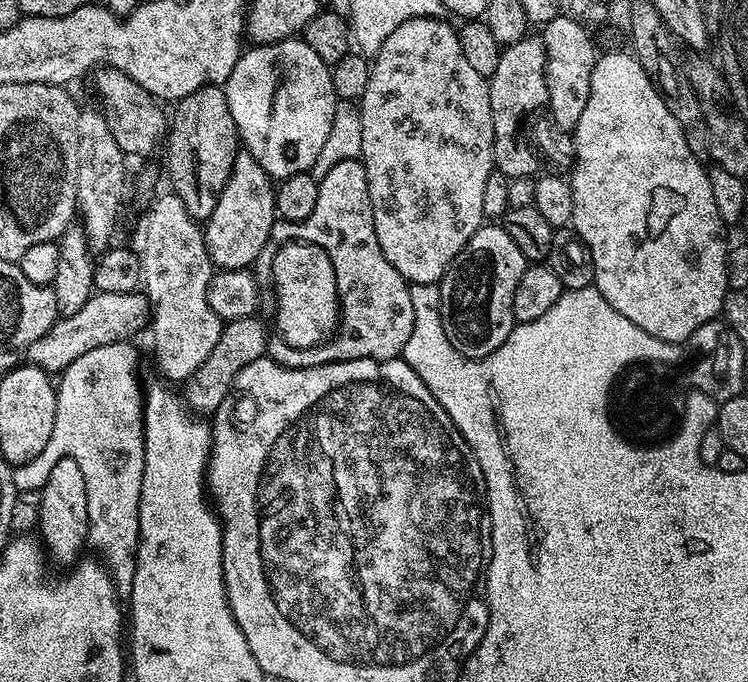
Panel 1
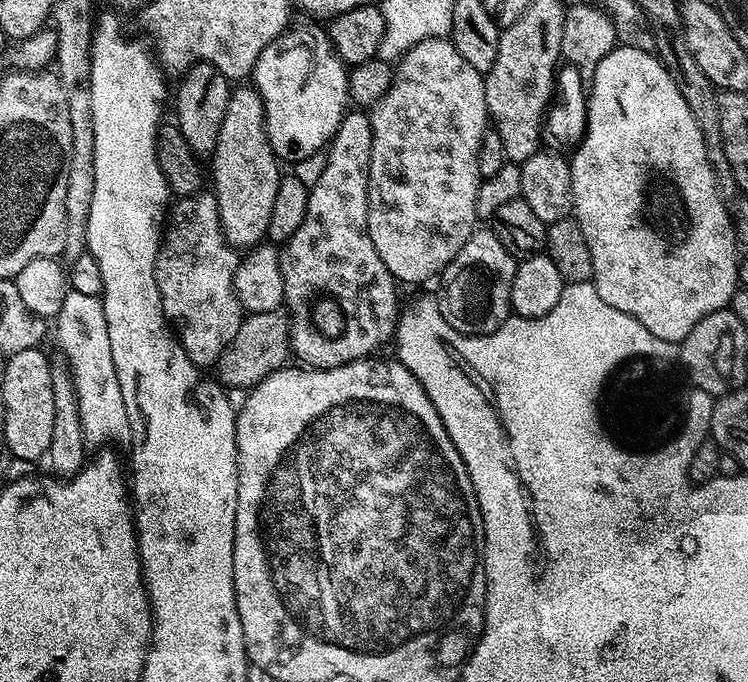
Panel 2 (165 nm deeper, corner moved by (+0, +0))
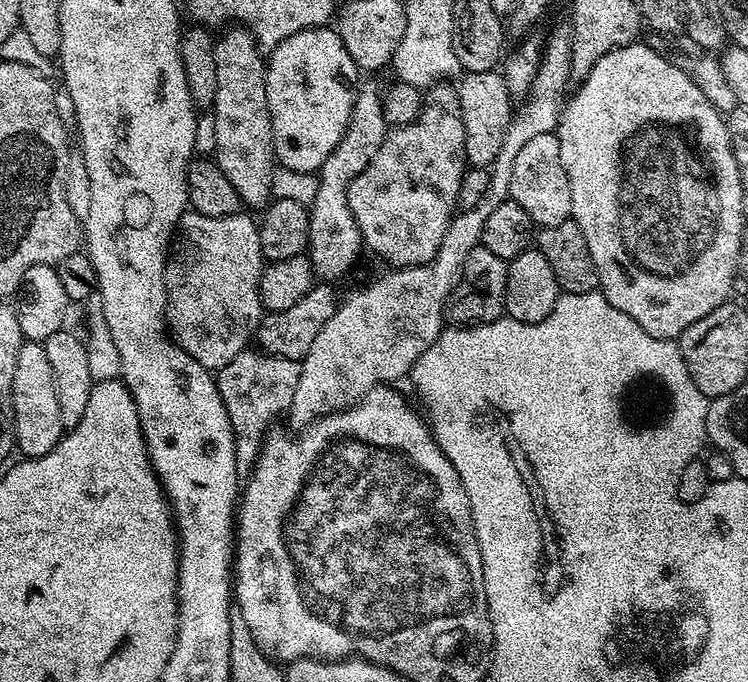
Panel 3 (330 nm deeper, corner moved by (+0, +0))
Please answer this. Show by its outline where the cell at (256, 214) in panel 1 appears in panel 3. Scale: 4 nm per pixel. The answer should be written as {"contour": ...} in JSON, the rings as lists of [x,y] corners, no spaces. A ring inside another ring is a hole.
{"contour":[[[232,26],[224,34],[216,40],[214,50],[218,73],[218,91],[210,106],[217,143],[214,161],[234,186],[241,205],[249,204],[260,210],[273,199],[272,169],[278,164],[272,149],[272,119],[266,102],[266,56],[247,28]]]}

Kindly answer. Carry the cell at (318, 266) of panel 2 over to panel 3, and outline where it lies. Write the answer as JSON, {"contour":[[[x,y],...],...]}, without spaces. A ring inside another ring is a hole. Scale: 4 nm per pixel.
{"contour":[[[364,88],[352,97],[352,113],[350,122],[346,126],[346,134],[342,134],[342,142],[334,146],[330,158],[318,173],[318,194],[314,194],[312,203],[308,208],[310,218],[310,234],[306,255],[312,264],[313,273],[321,281],[337,282],[356,264],[360,252],[364,248],[364,239],[358,230],[358,222],[354,222],[354,214],[350,210],[348,201],[348,183],[355,176],[362,174],[366,166],[378,154],[378,146],[387,138],[390,125],[384,117],[384,101],[379,91]]]}

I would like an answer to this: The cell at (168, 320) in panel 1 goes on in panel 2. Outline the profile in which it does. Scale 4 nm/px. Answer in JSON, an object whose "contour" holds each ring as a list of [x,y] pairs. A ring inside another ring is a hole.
{"contour":[[[201,190],[192,196],[181,196],[171,205],[166,216],[160,249],[156,255],[156,281],[158,294],[162,298],[164,317],[172,325],[181,346],[195,364],[215,365],[226,346],[230,346],[234,334],[238,334],[238,326],[244,321],[246,313],[240,307],[234,290],[234,274],[239,264],[240,256],[237,249],[224,238],[218,202],[211,191]]]}

